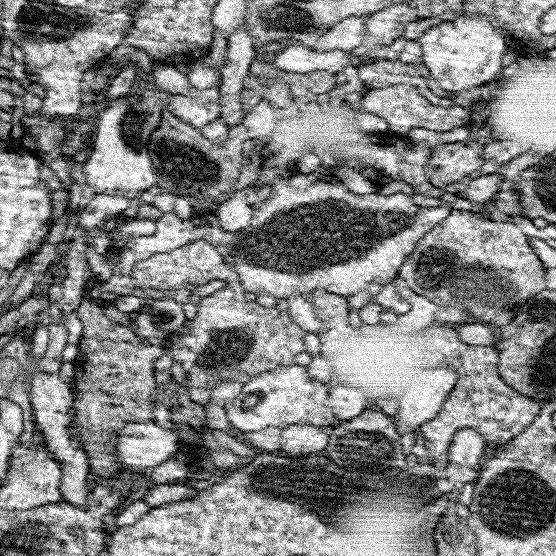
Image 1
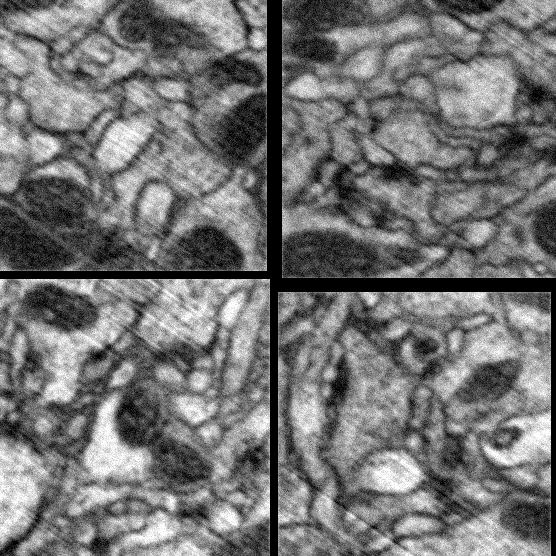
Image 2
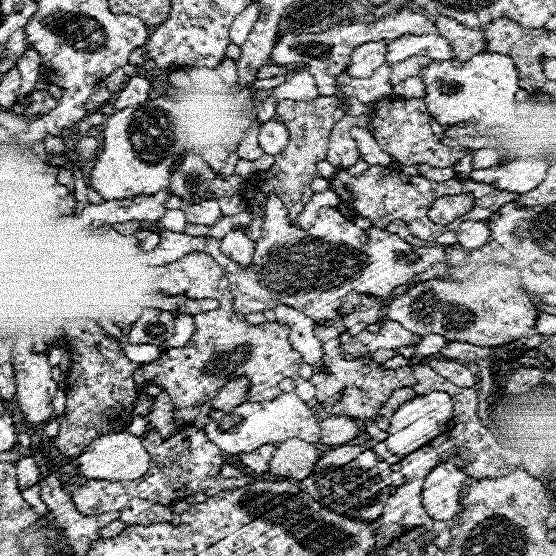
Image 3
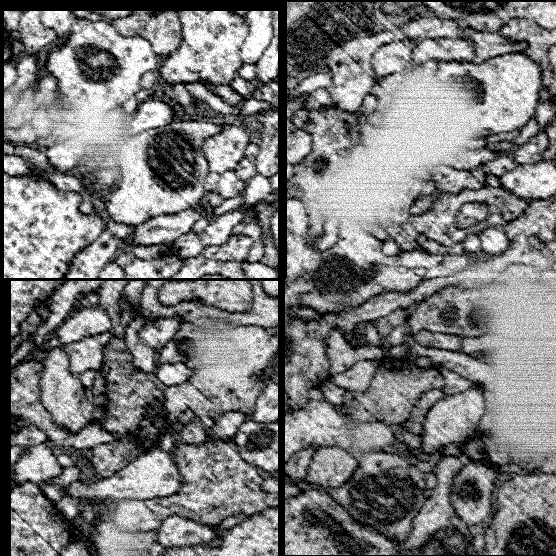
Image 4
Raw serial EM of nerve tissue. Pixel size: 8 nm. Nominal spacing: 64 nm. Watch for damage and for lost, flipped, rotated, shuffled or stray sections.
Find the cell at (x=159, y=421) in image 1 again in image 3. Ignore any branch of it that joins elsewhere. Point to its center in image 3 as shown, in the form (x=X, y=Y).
(x=139, y=427)

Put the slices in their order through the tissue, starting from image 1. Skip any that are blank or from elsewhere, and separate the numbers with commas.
1, 2, 3, 4

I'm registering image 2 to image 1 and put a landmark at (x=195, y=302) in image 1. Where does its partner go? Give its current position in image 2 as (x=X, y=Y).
(x=458, y=335)

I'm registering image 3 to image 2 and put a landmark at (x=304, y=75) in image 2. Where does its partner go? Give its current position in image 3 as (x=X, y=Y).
(x=301, y=76)

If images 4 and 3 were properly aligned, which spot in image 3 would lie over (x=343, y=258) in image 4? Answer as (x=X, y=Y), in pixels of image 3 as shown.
(x=319, y=247)

